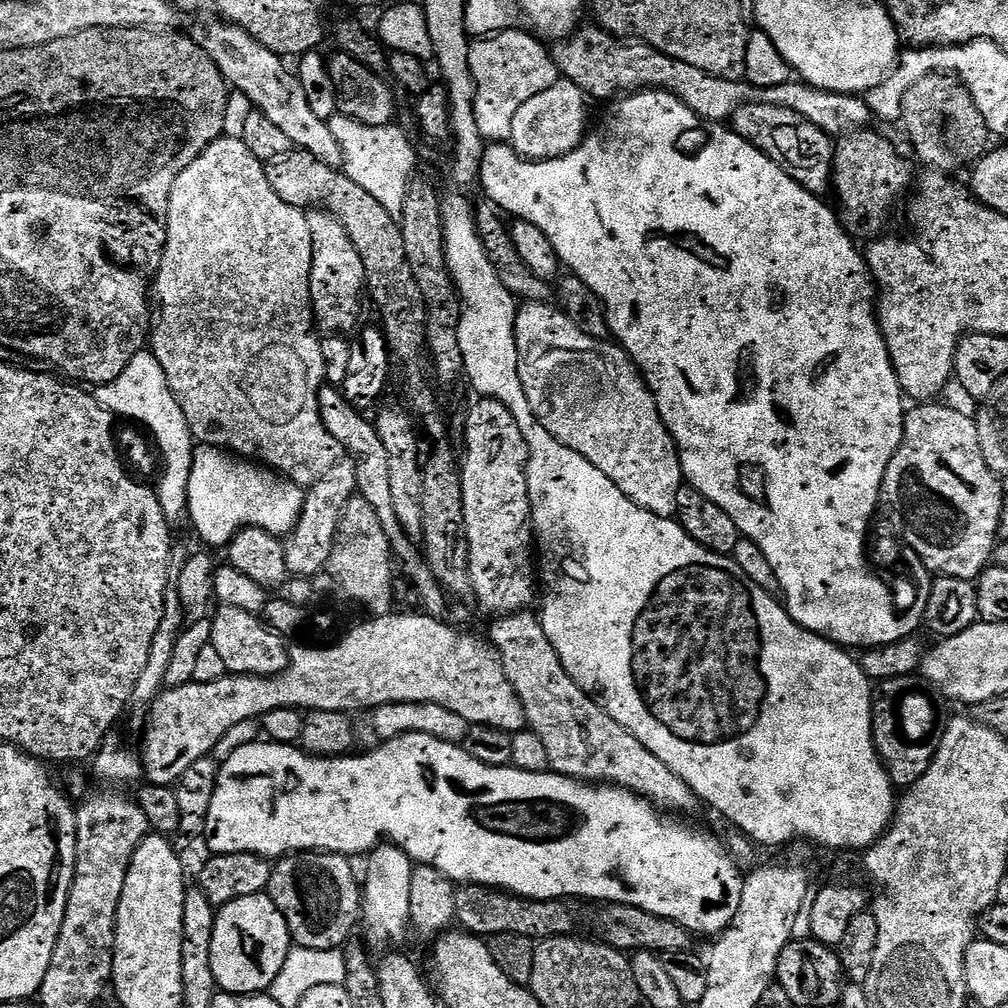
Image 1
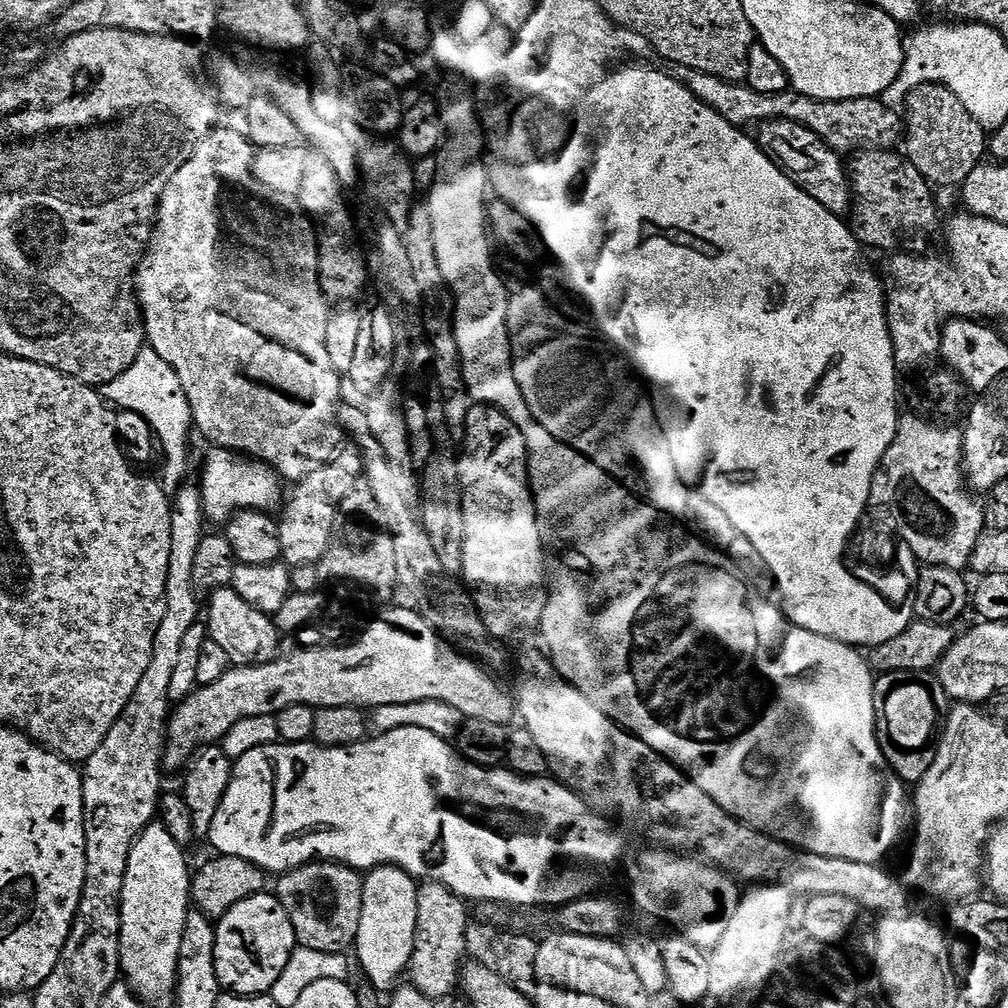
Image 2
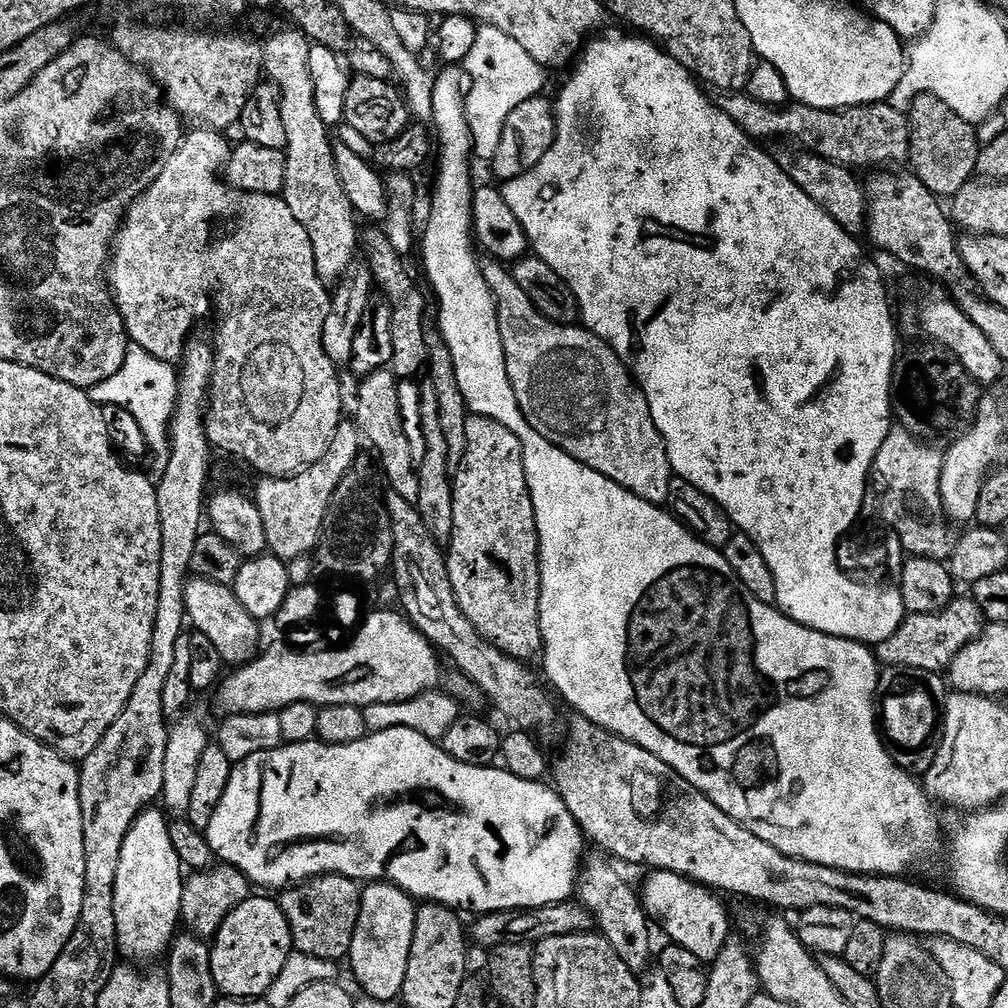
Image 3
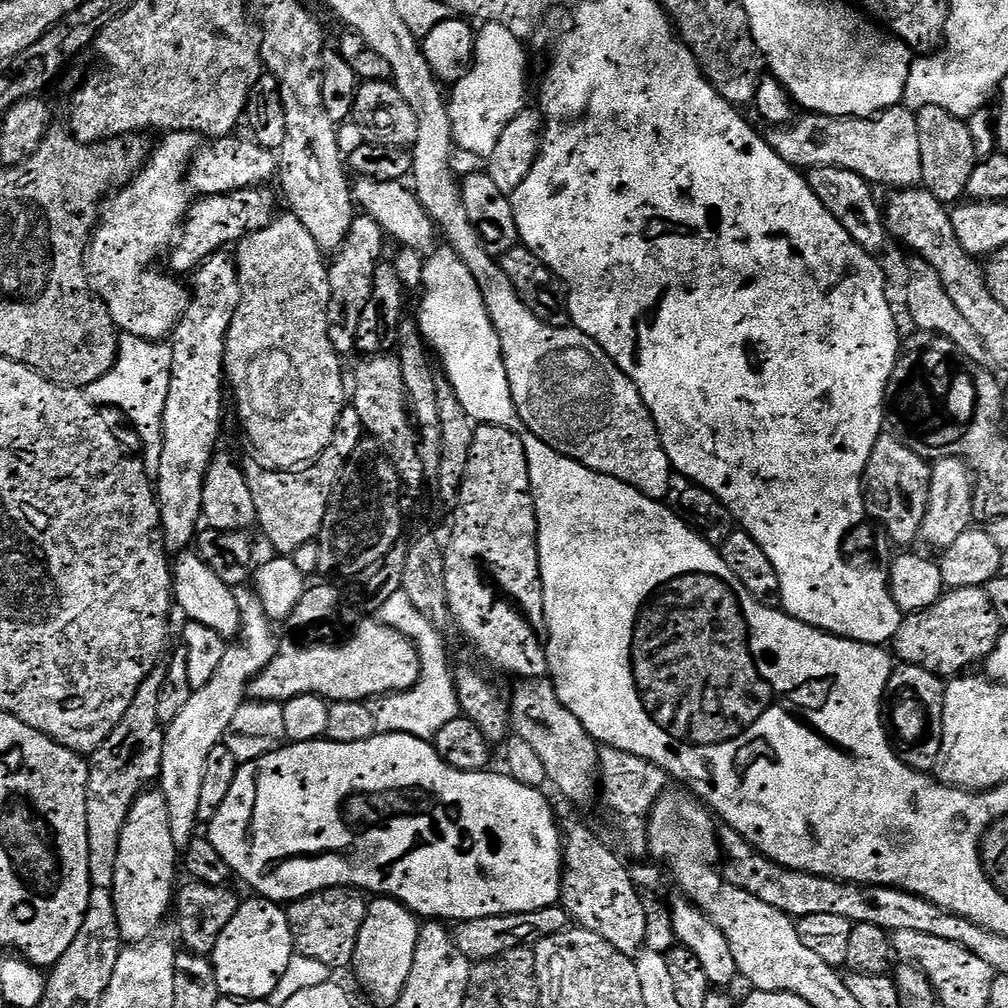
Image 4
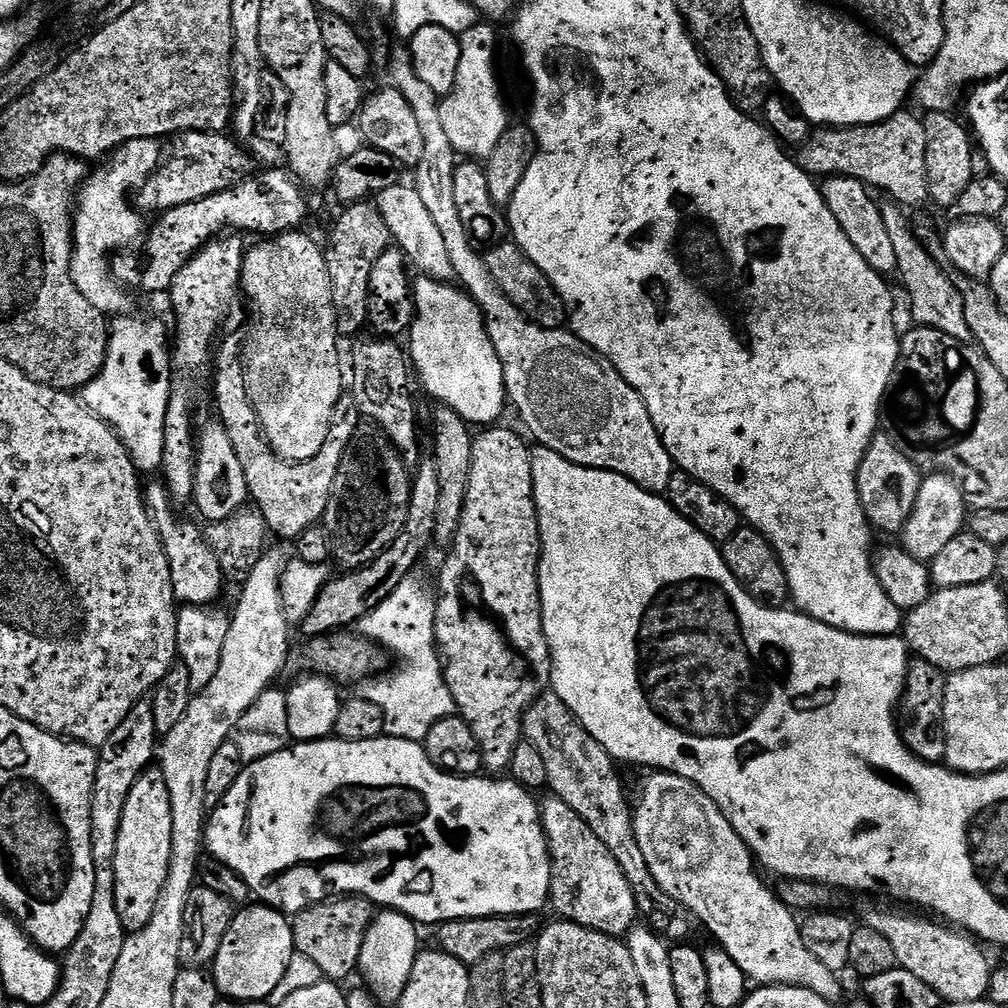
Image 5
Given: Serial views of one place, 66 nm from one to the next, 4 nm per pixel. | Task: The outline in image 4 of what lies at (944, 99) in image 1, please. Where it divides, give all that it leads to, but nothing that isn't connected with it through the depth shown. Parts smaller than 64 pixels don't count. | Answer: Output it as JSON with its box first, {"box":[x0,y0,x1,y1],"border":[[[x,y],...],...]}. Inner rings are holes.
{"box":[917,106,978,206],"border":[[[926,106],[917,111],[920,149],[922,150],[922,182],[946,206],[963,199],[970,175],[976,169],[978,155],[968,124],[938,106]]]}

